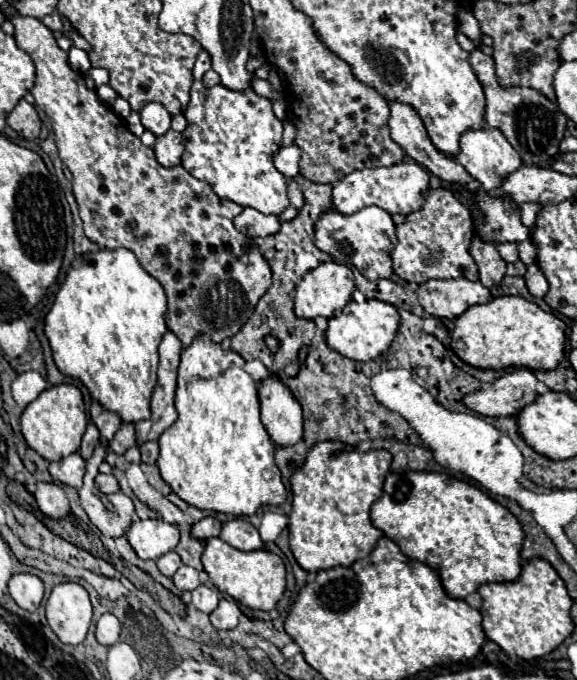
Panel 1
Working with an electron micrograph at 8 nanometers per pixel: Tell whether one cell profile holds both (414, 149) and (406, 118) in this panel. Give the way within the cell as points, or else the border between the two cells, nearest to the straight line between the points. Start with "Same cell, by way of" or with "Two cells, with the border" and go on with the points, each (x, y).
Same cell, by way of (412, 129)

